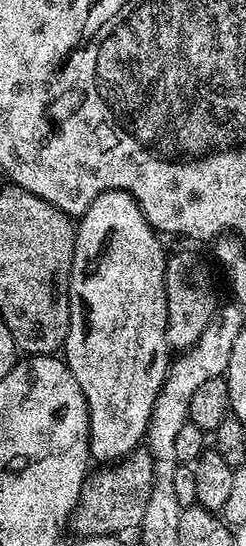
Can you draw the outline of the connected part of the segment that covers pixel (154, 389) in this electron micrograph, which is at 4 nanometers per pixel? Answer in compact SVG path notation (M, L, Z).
M117 189L100 195L77 218L74 231L74 254L72 255L72 271L70 272L70 326L68 327L68 339L64 346L64 360L66 366L76 375L76 383L80 383L80 391L84 391L84 399L88 403L88 419L90 420L90 456L98 463L113 463L123 460L135 449L143 444L146 436L146 428L152 419L152 407L156 403L156 395L160 395L160 387L166 378L166 372L170 369L172 350L166 342L166 328L168 327L168 299L166 298L166 274L167 250L162 250L159 234L148 223L148 219L142 214L142 209L136 203L132 195Z

